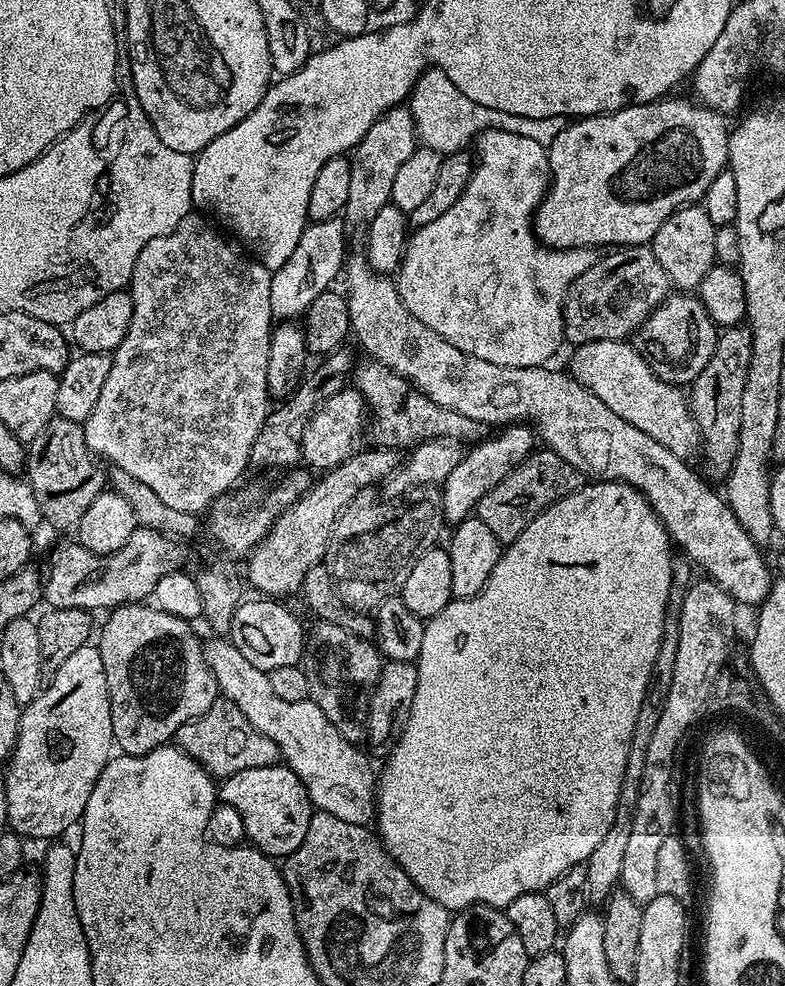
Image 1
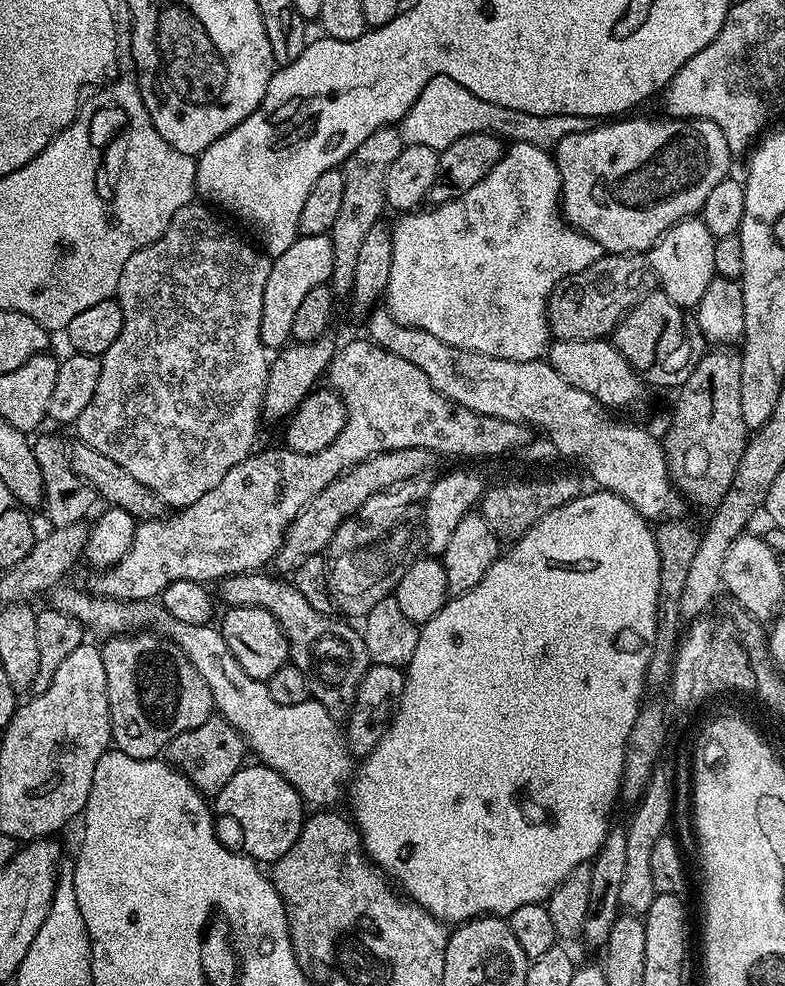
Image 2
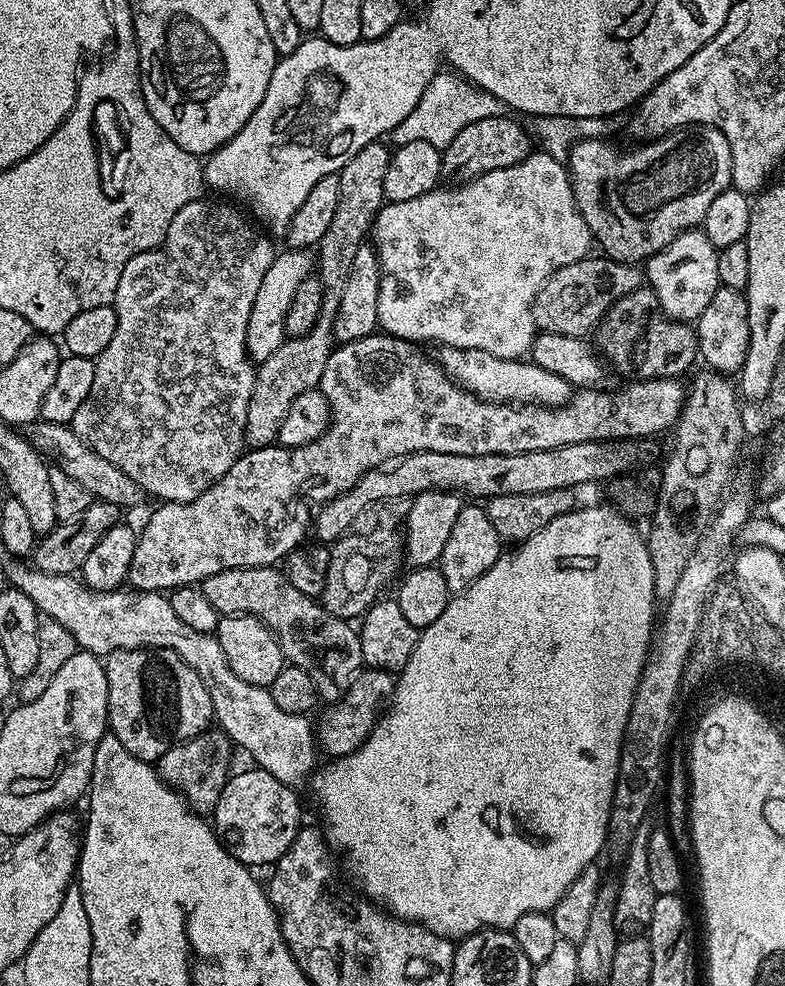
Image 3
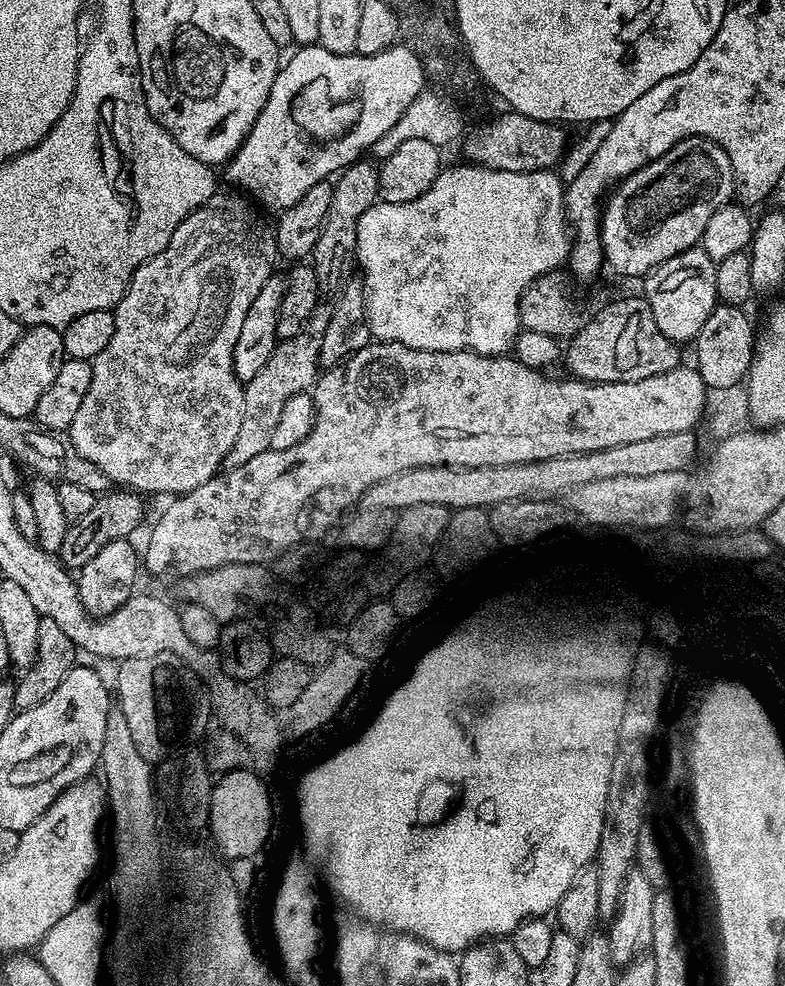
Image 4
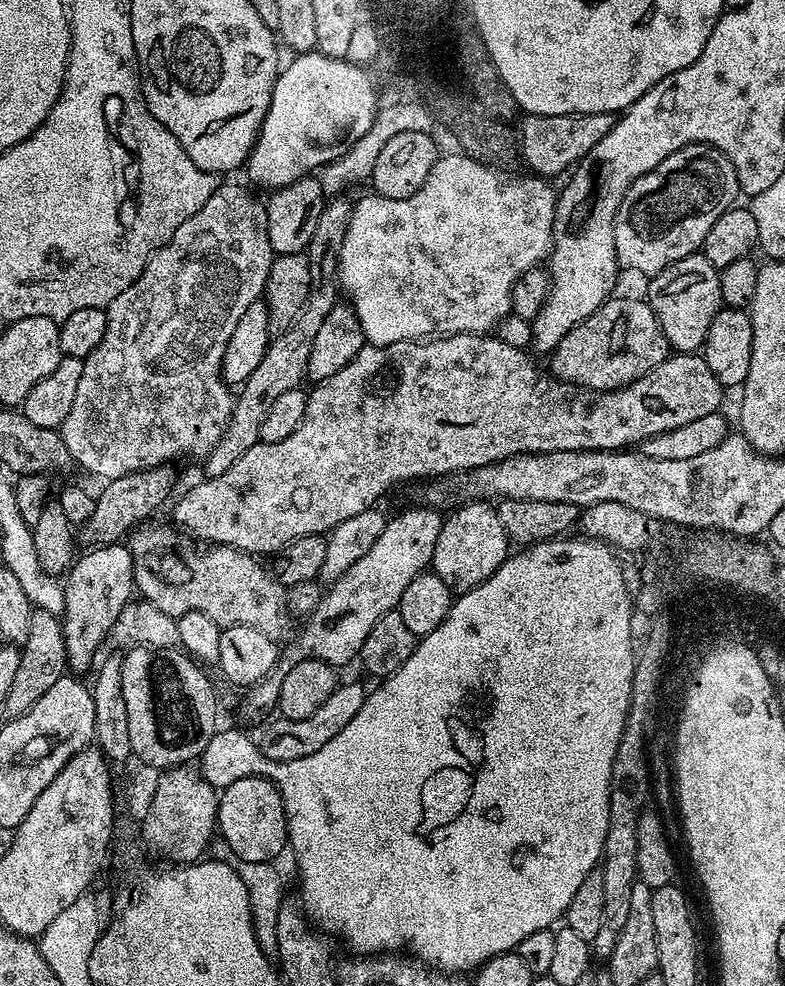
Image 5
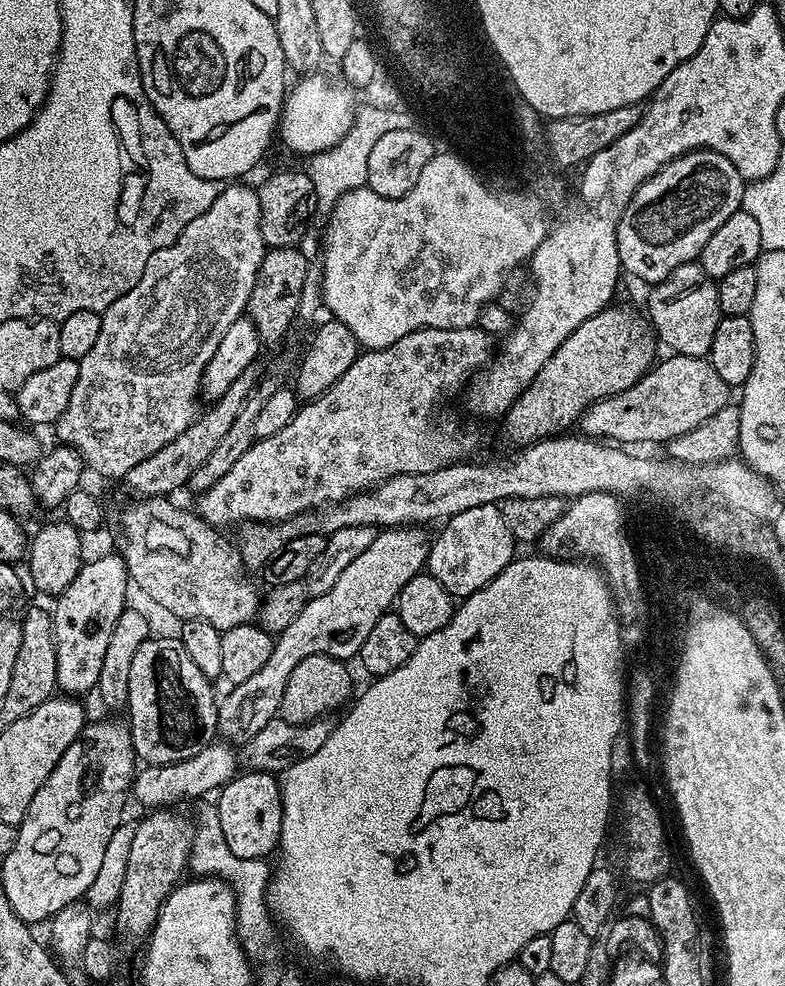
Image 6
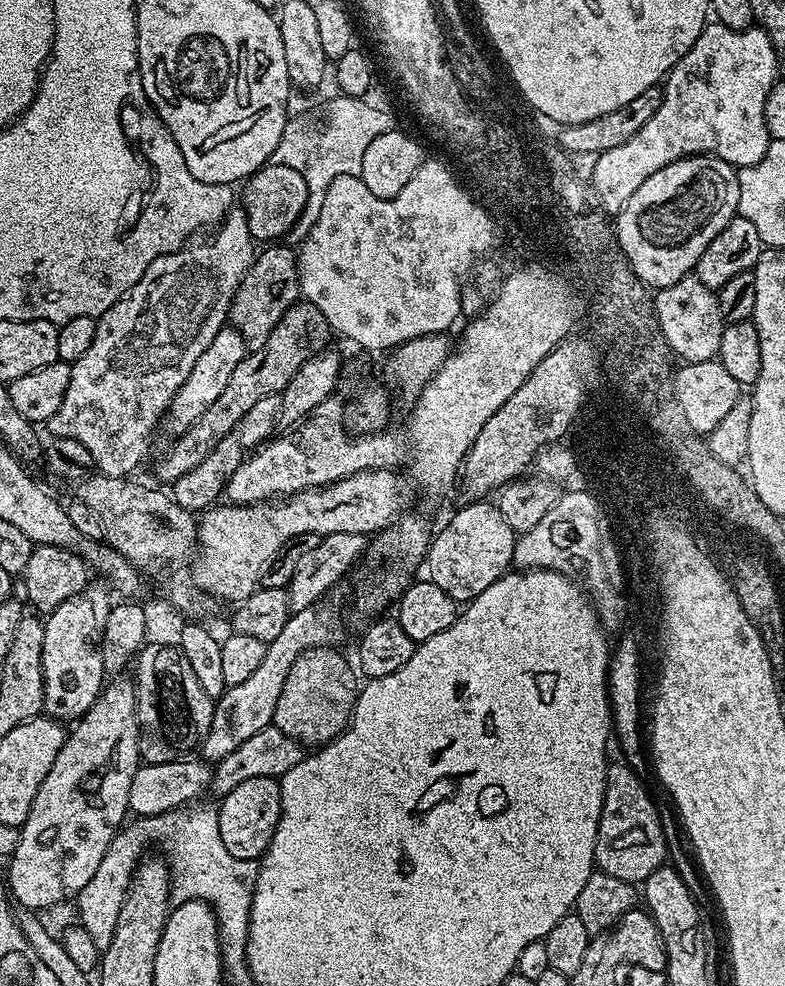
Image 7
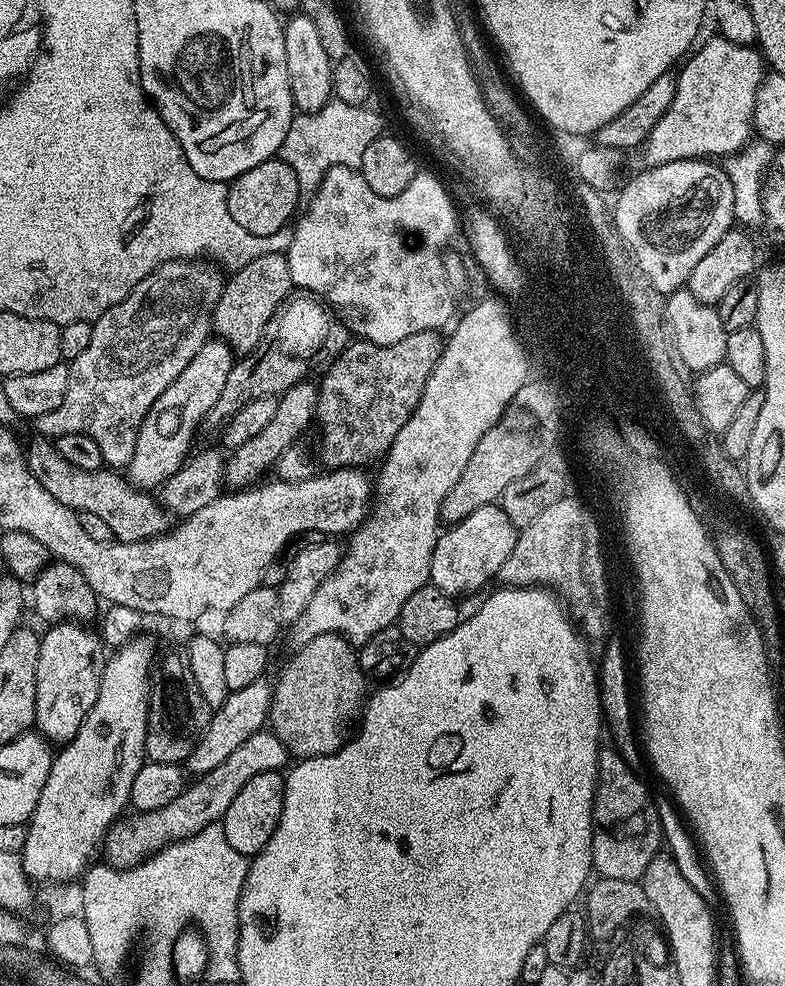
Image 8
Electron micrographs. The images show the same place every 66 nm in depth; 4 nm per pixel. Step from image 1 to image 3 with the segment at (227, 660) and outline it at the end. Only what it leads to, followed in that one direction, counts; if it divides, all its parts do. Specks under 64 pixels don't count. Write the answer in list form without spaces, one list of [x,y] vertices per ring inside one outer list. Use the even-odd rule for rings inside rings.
[[[8,558],[4,568],[12,579],[9,580],[11,587],[22,590],[22,594],[34,602],[41,616],[62,622],[62,626],[74,634],[77,649],[101,658],[106,658],[111,652],[135,648],[169,648],[178,654],[182,662],[202,678],[220,731],[228,735],[239,751],[241,748],[252,755],[251,763],[255,767],[264,768],[274,774],[278,782],[293,786],[300,786],[304,779],[305,783],[315,773],[318,767],[318,732],[313,721],[311,724],[307,715],[286,714],[286,710],[274,702],[268,688],[259,688],[238,678],[238,674],[230,670],[230,662],[226,662],[226,654],[222,654],[222,646],[215,635],[186,626],[186,622],[174,614],[174,606],[167,595],[135,590],[95,592],[75,575],[46,574],[33,570],[16,558]]]

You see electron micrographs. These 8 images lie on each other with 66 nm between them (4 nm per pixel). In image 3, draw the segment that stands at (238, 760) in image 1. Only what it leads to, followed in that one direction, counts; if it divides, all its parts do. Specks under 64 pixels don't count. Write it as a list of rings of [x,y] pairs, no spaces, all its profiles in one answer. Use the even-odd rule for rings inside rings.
[[[209,727],[207,732],[200,732],[194,738],[183,740],[180,744],[170,746],[154,767],[171,788],[176,789],[195,811],[201,814],[215,813],[216,803],[226,786],[230,775],[228,767],[232,764],[234,745],[219,727]]]

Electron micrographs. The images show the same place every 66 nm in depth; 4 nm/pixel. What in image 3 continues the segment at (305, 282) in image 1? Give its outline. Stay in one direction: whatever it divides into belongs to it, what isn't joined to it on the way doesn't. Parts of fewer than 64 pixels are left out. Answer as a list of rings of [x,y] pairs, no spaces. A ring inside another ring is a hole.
[[[288,248],[277,251],[274,262],[270,262],[270,270],[262,277],[262,286],[258,286],[258,294],[254,298],[254,307],[250,310],[250,322],[246,332],[246,346],[253,361],[259,362],[270,358],[278,346],[286,339],[286,314],[290,311],[290,302],[294,302],[294,294],[298,294],[298,286],[302,286],[305,278],[313,275],[314,256],[311,251],[302,248]]]

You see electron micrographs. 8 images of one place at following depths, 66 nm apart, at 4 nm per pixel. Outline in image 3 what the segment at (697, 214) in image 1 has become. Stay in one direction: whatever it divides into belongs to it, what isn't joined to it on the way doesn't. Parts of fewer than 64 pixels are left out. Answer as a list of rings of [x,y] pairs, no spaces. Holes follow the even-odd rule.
[[[702,230],[684,232],[670,246],[654,254],[646,262],[646,280],[656,296],[661,312],[669,320],[695,322],[706,310],[710,298],[722,287],[718,278],[717,249]]]

